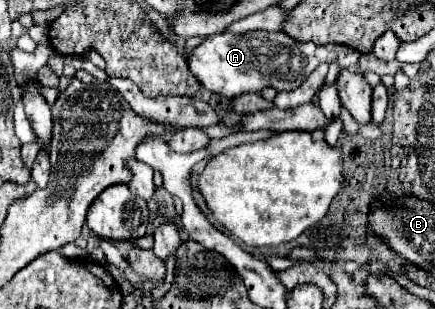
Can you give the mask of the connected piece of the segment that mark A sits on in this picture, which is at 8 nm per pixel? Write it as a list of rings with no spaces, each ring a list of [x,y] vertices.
[[[249,31],[245,35],[217,33],[207,37],[199,47],[189,55],[189,69],[195,73],[199,83],[223,97],[239,97],[243,93],[259,93],[265,87],[275,87],[277,91],[297,89],[319,63],[337,61],[341,69],[362,72],[359,66],[359,51],[347,45],[315,45],[311,41],[295,41],[287,33],[277,31]]]

